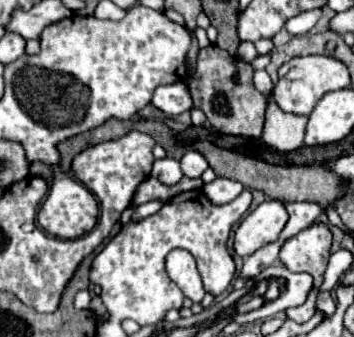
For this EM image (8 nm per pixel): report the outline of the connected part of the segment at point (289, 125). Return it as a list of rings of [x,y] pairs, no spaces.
[[[271,100],[265,110],[265,126],[261,140],[277,152],[293,152],[303,146],[305,128],[307,116],[287,114]]]

